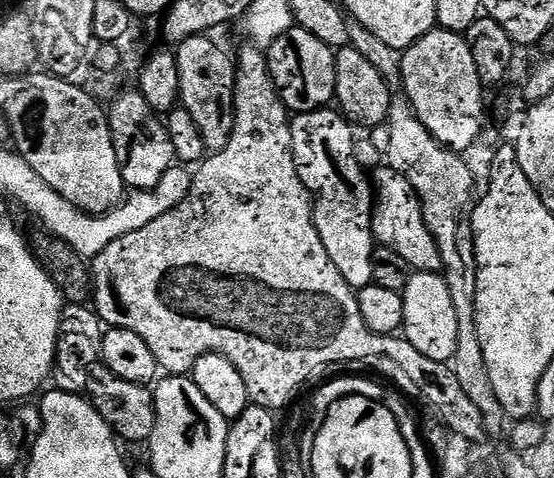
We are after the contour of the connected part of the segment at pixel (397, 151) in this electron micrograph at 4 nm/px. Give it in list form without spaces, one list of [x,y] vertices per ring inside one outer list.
[[[351,20],[350,47],[358,50],[367,61],[377,69],[377,74],[385,78],[391,87],[391,109],[387,115],[386,126],[389,130],[389,146],[385,153],[386,167],[397,170],[413,186],[421,202],[425,226],[439,247],[443,271],[443,281],[449,286],[449,298],[453,298],[453,311],[457,313],[457,350],[451,369],[457,374],[461,387],[477,410],[481,410],[484,433],[499,432],[509,424],[501,402],[493,391],[493,382],[489,382],[489,366],[485,366],[485,350],[481,350],[481,338],[477,338],[475,321],[475,303],[477,302],[477,258],[475,257],[475,231],[471,229],[471,210],[476,199],[475,180],[471,177],[471,168],[463,161],[460,153],[444,148],[433,139],[429,130],[417,118],[411,108],[409,98],[403,92],[403,62],[400,49],[385,46],[377,34],[369,34],[361,22]]]

